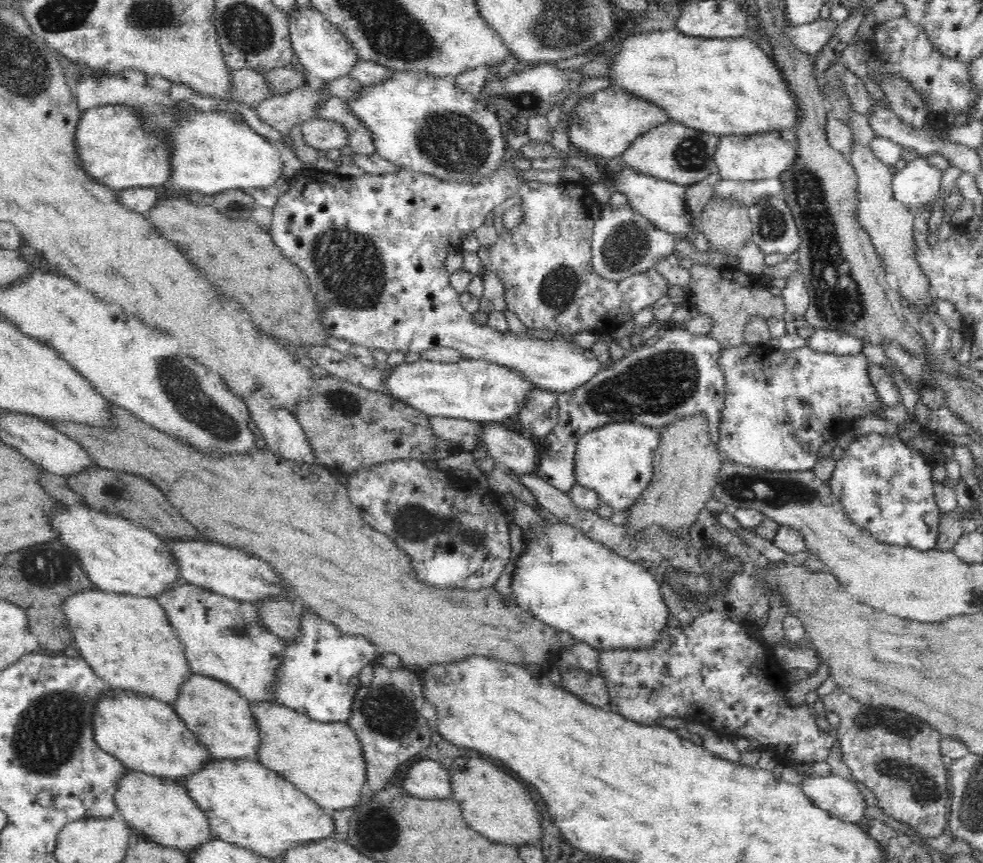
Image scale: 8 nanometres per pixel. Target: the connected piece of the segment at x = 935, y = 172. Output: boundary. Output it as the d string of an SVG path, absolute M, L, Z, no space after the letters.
M917 155L905 168L893 174L892 189L896 200L911 207L932 202L940 192L944 171Z

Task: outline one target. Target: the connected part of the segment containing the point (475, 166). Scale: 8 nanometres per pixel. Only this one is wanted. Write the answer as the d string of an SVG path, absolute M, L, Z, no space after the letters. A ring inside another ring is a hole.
M397 71L390 80L382 82L382 84L367 86L366 92L362 94L362 98L350 100L348 103L350 103L353 112L368 125L370 131L374 133L374 145L378 147L378 155L406 170L412 170L420 174L434 175L436 178L447 180L448 182L480 184L482 180L490 178L507 159L507 147L504 138L502 138L502 126L494 114L493 109L489 108L482 99L476 99L467 92L460 92L460 90L457 89L455 79L448 77L436 78L435 76L426 74L424 71Z

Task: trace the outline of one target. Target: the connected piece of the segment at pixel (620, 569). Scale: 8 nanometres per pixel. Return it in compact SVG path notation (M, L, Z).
M565 523L549 524L546 529L540 529L536 532L536 536L530 538L530 542L524 542L524 552L516 560L514 571L512 572L512 589L516 592L516 598L520 600L520 604L524 604L524 608L532 608L532 612L536 612L536 616L540 616L540 620L544 620L546 624L554 626L561 631L566 631L578 640L582 640L594 649L600 650L638 650L638 648L648 648L654 646L660 640L660 634L669 628L674 622L671 618L670 609L666 605L665 597L660 583L656 581L656 577L644 565L640 565L634 561L629 561L626 557L611 551L603 544L600 544L581 531L576 530L572 526Z

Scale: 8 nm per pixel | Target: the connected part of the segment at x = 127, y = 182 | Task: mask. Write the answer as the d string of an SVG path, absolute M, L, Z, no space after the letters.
M126 103L96 105L82 113L76 128L76 145L84 161L82 167L94 179L117 190L170 186L174 151L164 129L146 129L145 116Z

